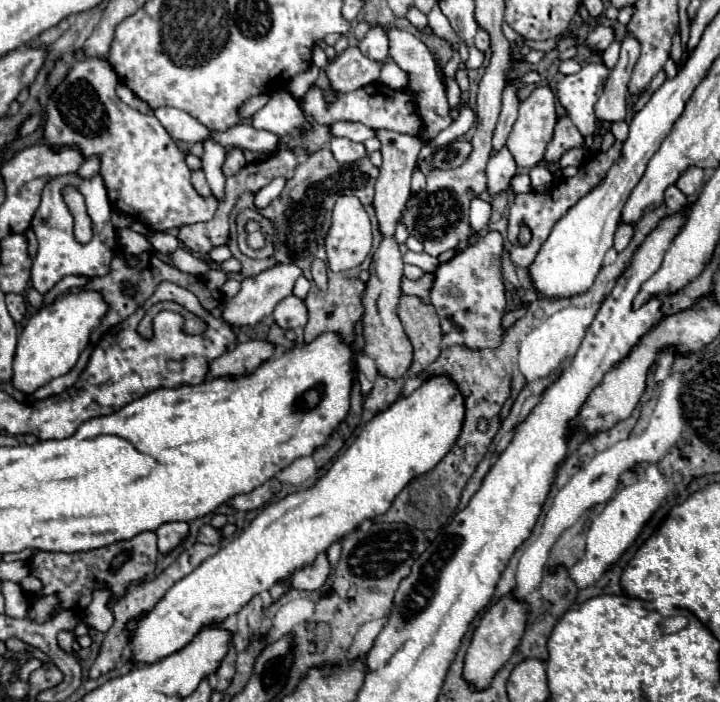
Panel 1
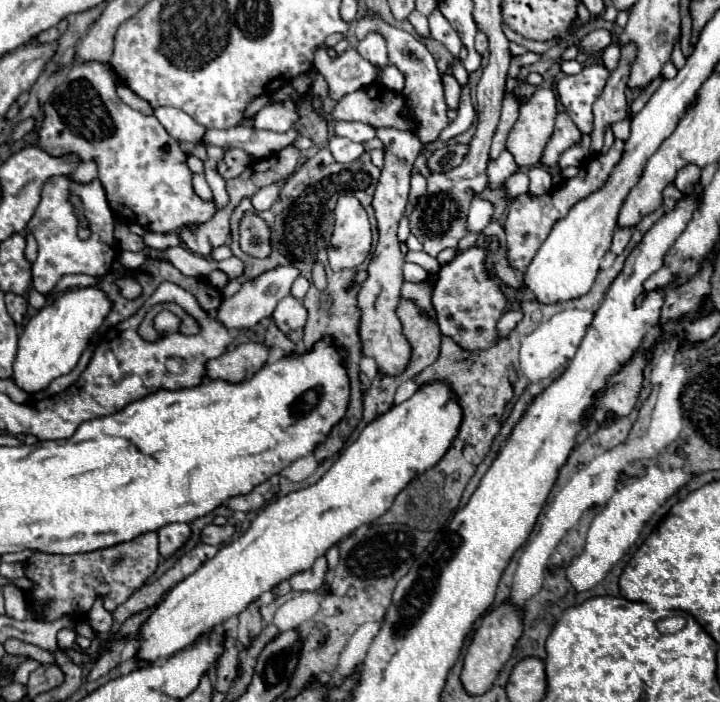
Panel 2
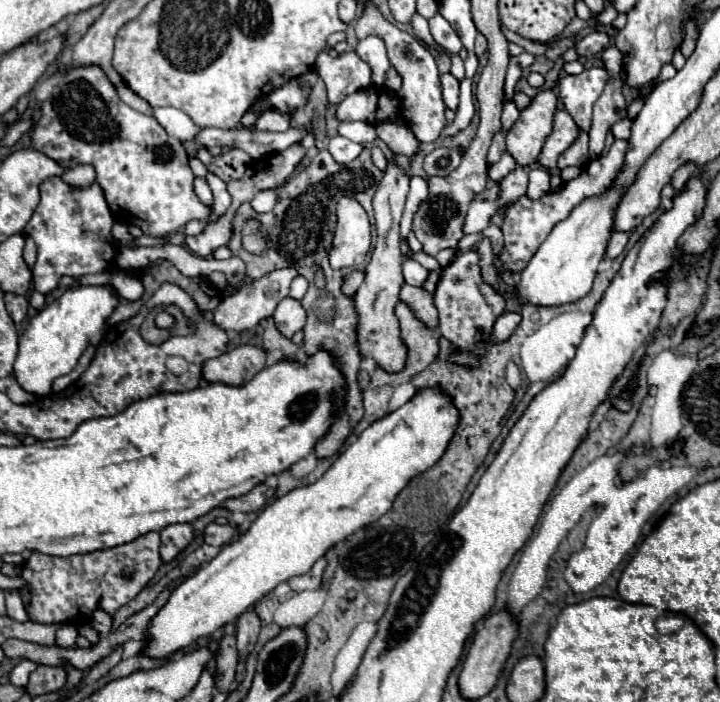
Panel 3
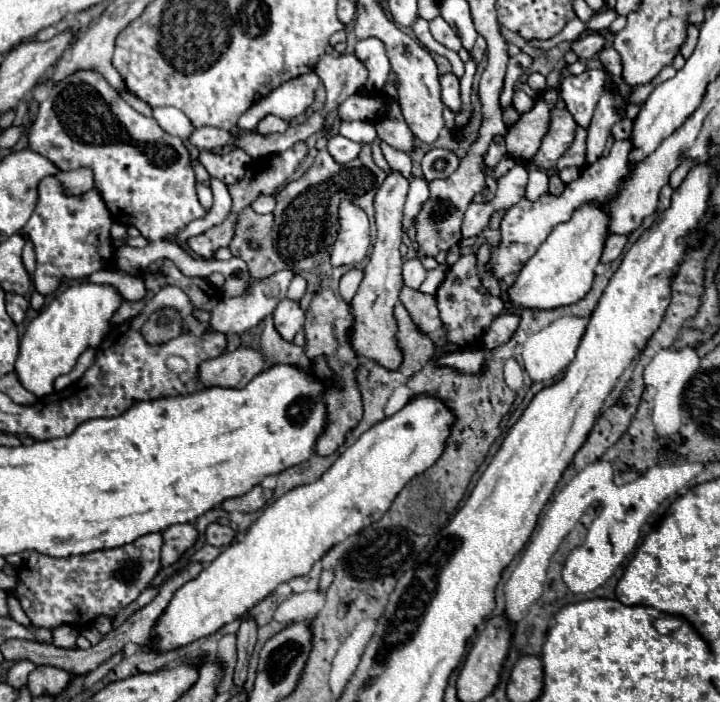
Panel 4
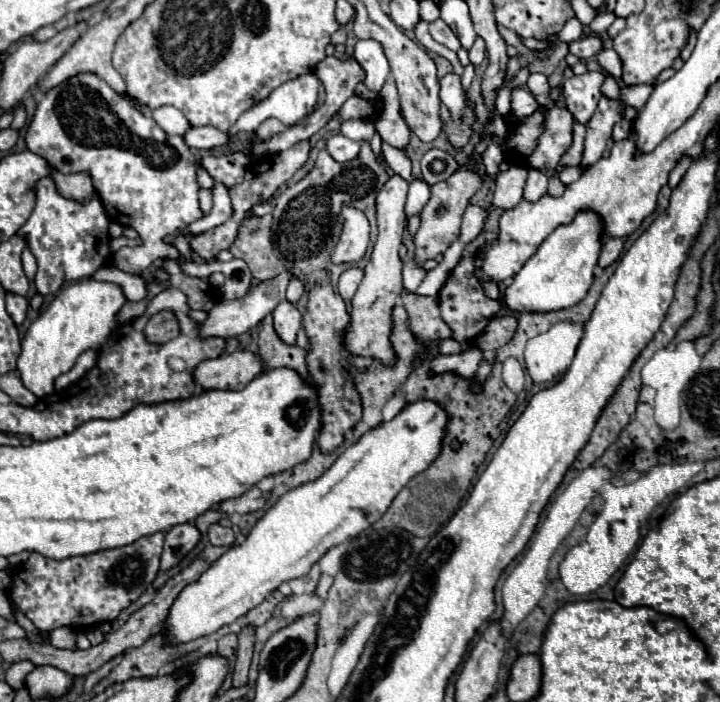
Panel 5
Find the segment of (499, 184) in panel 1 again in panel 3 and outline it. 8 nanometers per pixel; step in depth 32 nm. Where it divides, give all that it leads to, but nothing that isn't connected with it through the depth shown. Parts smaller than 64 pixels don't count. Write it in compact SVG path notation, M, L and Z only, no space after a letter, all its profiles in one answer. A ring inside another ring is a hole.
M504 152L502 158L488 168L488 176L490 176L494 182L500 182L500 180L502 180L504 176L508 176L508 172L512 172L514 168L516 168L514 158L512 158L508 152Z

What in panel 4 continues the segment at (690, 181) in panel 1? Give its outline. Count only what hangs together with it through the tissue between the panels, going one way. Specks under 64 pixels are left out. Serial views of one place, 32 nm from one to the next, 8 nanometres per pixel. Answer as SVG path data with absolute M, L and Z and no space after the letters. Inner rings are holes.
M690 158L682 160L682 164L670 174L670 186L672 186L672 188L678 188L680 182L686 178L686 174L688 174L688 170L690 170L692 166L694 166L694 160L690 160Z

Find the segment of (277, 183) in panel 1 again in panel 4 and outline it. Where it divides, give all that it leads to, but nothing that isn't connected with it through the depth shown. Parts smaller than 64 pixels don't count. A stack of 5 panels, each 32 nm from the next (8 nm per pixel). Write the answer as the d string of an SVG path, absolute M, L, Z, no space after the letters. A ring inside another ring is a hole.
M262 196L260 200L256 200L256 204L252 204L252 210L256 214L268 214L274 210L274 196Z

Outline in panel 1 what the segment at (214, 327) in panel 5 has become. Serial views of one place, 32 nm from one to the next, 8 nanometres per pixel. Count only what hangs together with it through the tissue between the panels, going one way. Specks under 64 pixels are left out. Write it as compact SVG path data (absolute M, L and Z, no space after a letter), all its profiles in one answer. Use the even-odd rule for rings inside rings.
M278 264L274 268L268 268L264 270L262 274L254 276L254 278L246 278L242 280L242 288L240 292L234 296L234 298L228 298L224 302L224 310L222 310L222 320L228 324L228 326L254 326L258 324L262 318L270 316L274 306L292 294L292 286L296 282L296 278L302 274L302 270L294 264Z

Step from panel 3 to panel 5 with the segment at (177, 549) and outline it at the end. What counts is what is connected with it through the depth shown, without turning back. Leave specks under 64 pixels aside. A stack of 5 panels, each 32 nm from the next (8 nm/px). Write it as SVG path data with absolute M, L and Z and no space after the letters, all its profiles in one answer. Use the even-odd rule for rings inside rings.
M186 522L186 524L178 524L172 530L168 530L160 568L162 570L174 568L180 560L184 560L194 550L198 542L200 542L200 532L194 524Z

